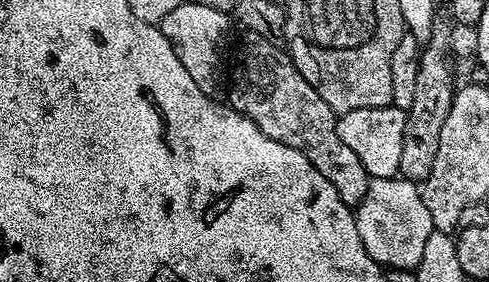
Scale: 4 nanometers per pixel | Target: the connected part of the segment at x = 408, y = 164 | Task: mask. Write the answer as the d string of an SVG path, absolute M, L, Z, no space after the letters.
M437 19L433 22L433 33L428 41L424 42L419 63L419 80L415 86L415 99L405 114L403 155L399 173L408 181L418 183L425 182L431 175L431 167L435 167L435 154L439 151L439 131L443 131L443 123L447 119L447 111L451 111L455 92L453 69L449 66L449 44L452 43L453 37L441 21Z

